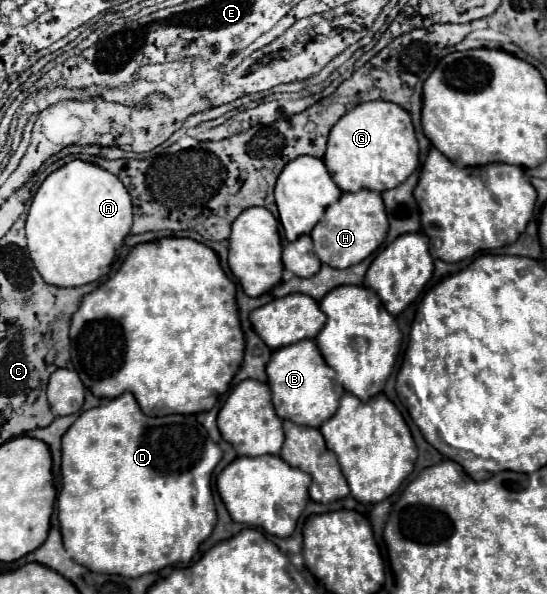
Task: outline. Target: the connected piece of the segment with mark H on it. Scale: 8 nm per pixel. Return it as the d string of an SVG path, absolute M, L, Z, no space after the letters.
M363 189L357 193L343 193L337 203L327 207L323 219L313 227L311 237L315 255L321 259L321 263L337 269L347 269L379 249L387 237L387 231L389 221L381 195L377 191Z

